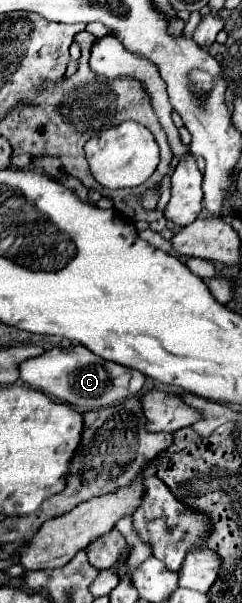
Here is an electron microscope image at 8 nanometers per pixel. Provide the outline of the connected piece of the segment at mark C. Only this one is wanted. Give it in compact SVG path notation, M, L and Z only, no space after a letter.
M74 343L68 349L54 347L42 353L40 357L32 357L24 361L20 367L20 377L32 387L44 391L46 395L60 399L62 403L70 403L84 409L102 409L120 403L124 397L130 395L128 383L132 377L132 369L98 359L98 355L90 353L80 343Z

